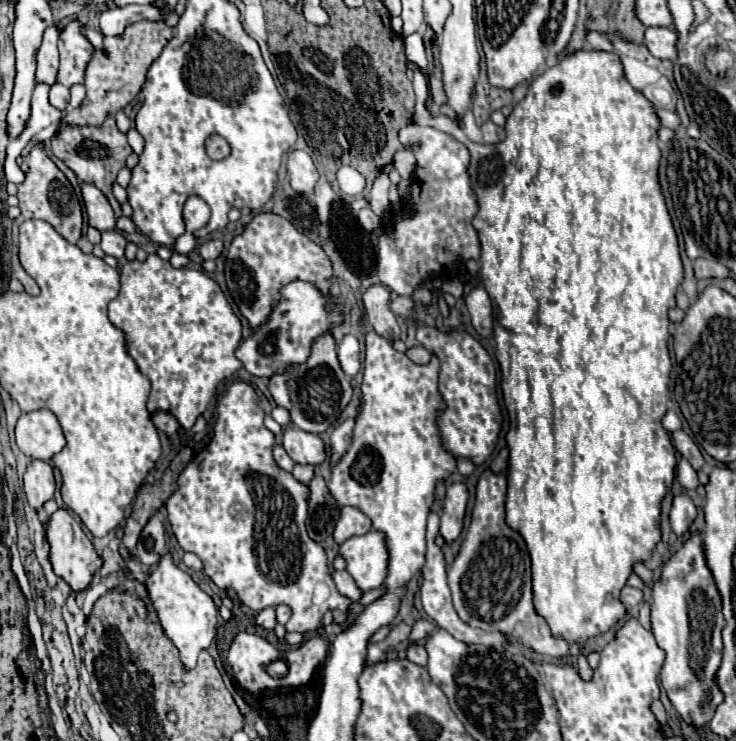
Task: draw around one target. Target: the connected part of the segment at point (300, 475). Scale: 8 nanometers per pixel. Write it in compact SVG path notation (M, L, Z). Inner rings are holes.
M294 465L292 475L294 475L300 483L308 485L308 483L310 483L310 479L314 477L314 467L312 467L312 465Z

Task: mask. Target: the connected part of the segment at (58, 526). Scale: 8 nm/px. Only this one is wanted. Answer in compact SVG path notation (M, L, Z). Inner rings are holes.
M58 509L46 523L46 541L50 545L50 563L58 577L62 577L72 591L84 591L92 583L96 571L104 565L104 559L96 553L92 541L82 531L78 519L74 519L66 509Z

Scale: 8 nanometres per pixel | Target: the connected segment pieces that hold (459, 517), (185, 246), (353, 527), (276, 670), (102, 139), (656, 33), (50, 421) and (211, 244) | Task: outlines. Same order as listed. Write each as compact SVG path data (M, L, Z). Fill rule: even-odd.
M452 483L446 491L444 509L442 509L442 521L440 521L440 535L446 543L454 543L464 525L464 513L468 503L468 489L464 483Z
M184 233L182 237L176 239L176 243L174 243L172 249L174 249L176 253L180 253L180 255L188 255L194 247L196 247L196 239L194 239L194 235L192 235L192 233Z
M348 505L348 507L340 509L340 519L338 519L336 529L334 529L334 541L340 545L354 535L368 533L370 529L372 529L370 517L362 511L358 511L358 507Z
M276 659L266 667L266 671L272 677L283 677L288 672L288 667L284 659Z
M108 117L102 127L90 127L90 125L86 125L86 127L62 127L50 139L50 149L58 159L62 159L76 173L76 177L82 183L90 183L90 185L98 187L108 197L108 201L114 209L114 215L122 217L120 203L112 195L112 185L116 181L118 171L126 165L126 157L132 153L132 149L126 141L126 135L122 131L118 131L114 117Z
M650 27L644 33L644 45L658 59L676 59L676 31L666 27Z
M36 409L22 413L16 423L18 449L34 459L50 461L66 445L62 427L56 415L48 409Z
M210 239L210 241L206 241L206 243L200 247L200 255L202 255L204 259L216 259L216 257L222 253L222 249L224 249L224 245L222 245L220 239Z

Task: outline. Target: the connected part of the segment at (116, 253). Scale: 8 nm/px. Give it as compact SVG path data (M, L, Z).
M104 231L102 233L102 243L100 247L104 249L106 255L112 255L116 259L124 257L124 247L126 247L126 239L122 237L122 233L118 231Z

